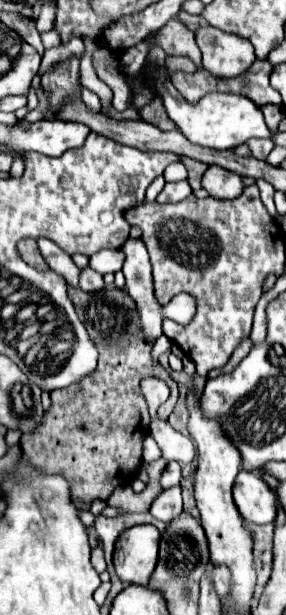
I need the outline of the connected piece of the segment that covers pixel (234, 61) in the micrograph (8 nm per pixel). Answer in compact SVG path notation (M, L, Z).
M212 26L196 30L196 44L202 52L202 66L220 78L234 78L256 60L248 40Z

